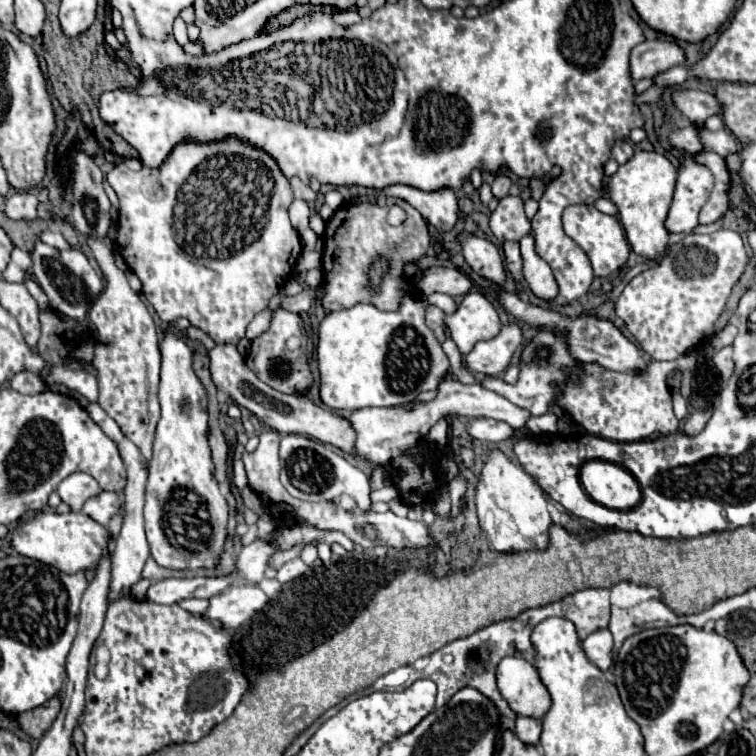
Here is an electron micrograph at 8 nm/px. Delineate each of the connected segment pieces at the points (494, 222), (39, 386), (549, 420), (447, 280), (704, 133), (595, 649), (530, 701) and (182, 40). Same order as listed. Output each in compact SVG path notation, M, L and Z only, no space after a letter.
M520 197L500 199L496 211L490 215L490 229L500 243L520 241L530 233L530 221L524 215L524 203Z
M22 371L22 373L14 375L12 387L14 387L16 391L24 393L24 395L28 395L28 393L32 393L32 395L34 395L34 393L42 393L42 391L46 389L44 381L42 381L38 375L28 373L28 371Z
M550 411L550 415L546 417L532 417L528 421L528 431L536 433L536 435L553 436L556 435L558 417Z
M452 267L428 269L418 285L418 291L422 295L430 295L434 291L440 291L440 293L446 293L450 297L462 297L470 289L472 289L470 279L460 269L452 269Z
M700 129L698 135L702 141L702 151L714 151L720 157L728 157L730 153L738 151L738 141L728 129L722 129L722 131Z
M608 629L588 635L582 641L582 649L590 663L594 663L600 671L608 671L612 667L612 635Z
M504 657L498 665L496 677L500 693L518 715L534 719L542 719L546 715L546 709L550 709L550 693L546 685L542 685L542 679L538 677L538 669L534 669L534 663L528 663L522 657Z
M178 17L176 21L174 21L174 39L176 39L176 43L178 45L186 45L190 39L188 39L188 33L186 33L186 23Z

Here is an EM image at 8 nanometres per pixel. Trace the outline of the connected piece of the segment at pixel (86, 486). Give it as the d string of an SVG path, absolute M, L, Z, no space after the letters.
M74 473L58 485L58 495L72 511L80 511L82 505L98 493L102 493L102 487L86 473Z

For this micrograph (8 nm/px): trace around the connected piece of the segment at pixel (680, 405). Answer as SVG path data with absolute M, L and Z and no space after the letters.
M674 393L672 395L672 401L674 401L674 415L678 417L678 419L684 419L686 417L686 413L688 413L688 403L686 403L686 399L680 395L680 393Z

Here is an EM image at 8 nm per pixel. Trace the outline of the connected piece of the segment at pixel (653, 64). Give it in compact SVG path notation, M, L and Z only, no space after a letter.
M644 41L632 49L630 71L632 79L640 81L646 77L656 77L674 65L682 65L686 59L684 49L674 41Z

